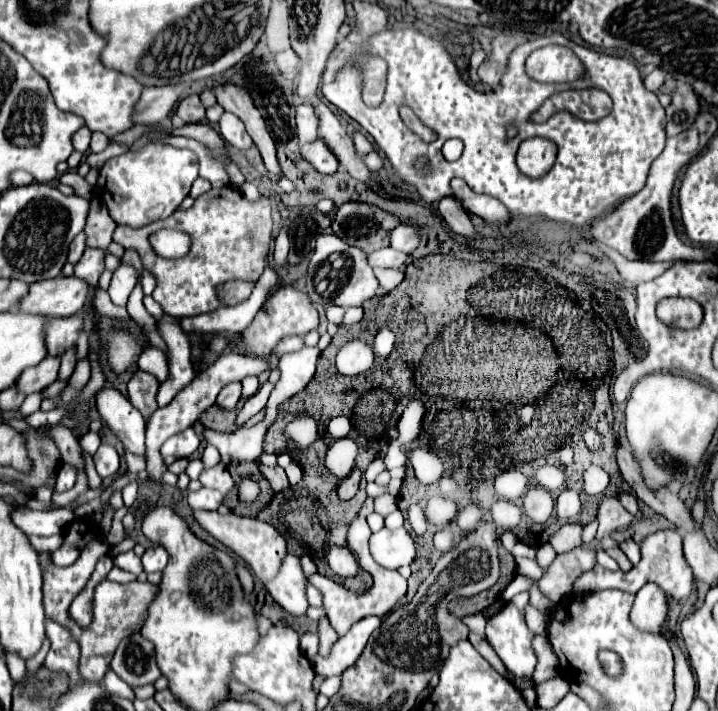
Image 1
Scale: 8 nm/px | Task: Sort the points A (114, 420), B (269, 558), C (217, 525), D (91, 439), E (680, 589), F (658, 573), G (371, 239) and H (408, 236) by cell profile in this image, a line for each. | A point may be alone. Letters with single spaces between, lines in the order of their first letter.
A
B C
D
E F
G
H

